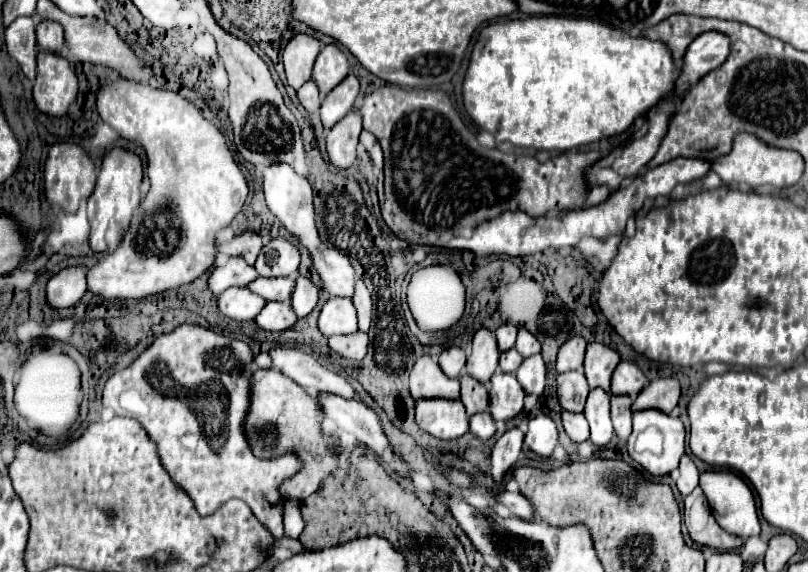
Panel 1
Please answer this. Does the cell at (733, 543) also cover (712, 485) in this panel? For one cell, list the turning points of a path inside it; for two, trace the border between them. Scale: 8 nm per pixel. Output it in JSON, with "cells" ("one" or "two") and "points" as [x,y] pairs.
{"cells":"two","points":[[699,485],[705,493],[709,508],[711,508],[717,524],[725,532],[744,539]]}

